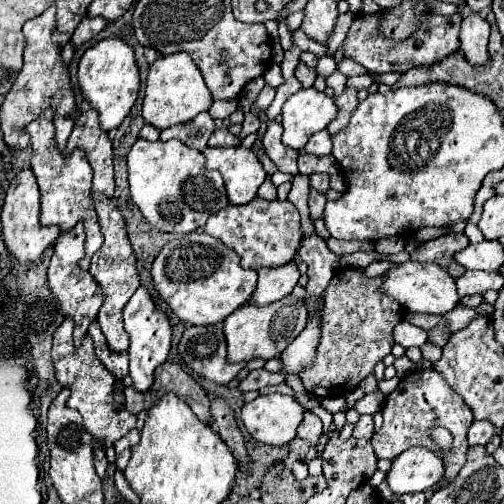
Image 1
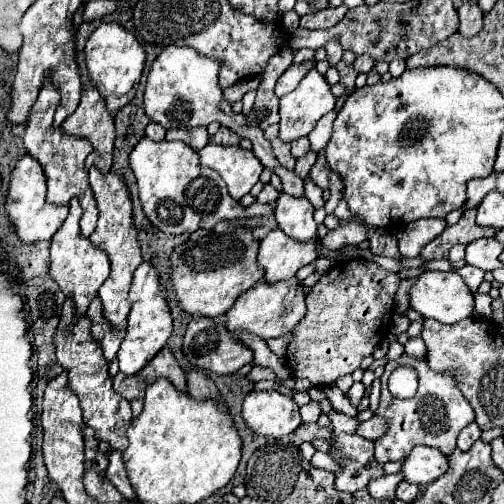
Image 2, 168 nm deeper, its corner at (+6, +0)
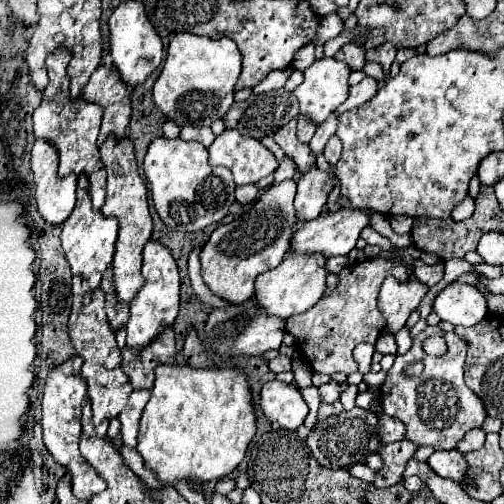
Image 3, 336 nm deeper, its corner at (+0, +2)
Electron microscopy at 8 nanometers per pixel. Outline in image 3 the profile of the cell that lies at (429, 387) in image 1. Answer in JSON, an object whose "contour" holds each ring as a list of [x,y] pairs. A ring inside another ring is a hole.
{"contour":[[[426,327],[426,331],[422,331],[414,339],[408,353],[396,355],[394,365],[390,367],[388,377],[380,387],[380,403],[386,415],[392,415],[406,425],[406,439],[414,445],[430,445],[434,449],[456,449],[460,439],[470,429],[482,427],[486,411],[482,401],[464,383],[464,357],[466,343],[456,333],[446,333],[440,327]],[[432,335],[440,335],[446,339],[446,353],[438,357],[424,353],[422,343]],[[418,357],[424,357],[424,375],[410,381],[404,375],[404,369]]]}

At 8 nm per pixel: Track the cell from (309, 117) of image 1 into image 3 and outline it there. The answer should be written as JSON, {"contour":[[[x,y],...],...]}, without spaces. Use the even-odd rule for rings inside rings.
{"contour":[[[316,59],[304,69],[304,81],[294,89],[300,117],[320,125],[348,97],[350,69],[338,59]]]}

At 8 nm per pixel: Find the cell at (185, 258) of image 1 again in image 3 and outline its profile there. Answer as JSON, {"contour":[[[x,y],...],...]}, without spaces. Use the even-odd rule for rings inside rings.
{"contour":[[[294,181],[272,185],[258,197],[248,213],[240,215],[232,223],[220,225],[210,235],[200,251],[200,263],[202,279],[214,295],[234,305],[248,301],[254,295],[254,279],[260,273],[274,269],[284,259],[286,251],[290,249],[290,231],[294,231],[294,227],[300,227],[300,223],[294,219],[294,195]]]}

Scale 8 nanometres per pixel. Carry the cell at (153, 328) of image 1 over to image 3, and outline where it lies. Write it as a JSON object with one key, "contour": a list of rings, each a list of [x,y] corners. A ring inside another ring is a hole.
{"contour":[[[148,241],[144,247],[144,265],[142,265],[142,277],[144,277],[144,287],[142,291],[134,297],[134,301],[130,303],[130,321],[126,325],[128,329],[128,349],[132,351],[142,351],[144,347],[148,347],[166,327],[174,325],[176,315],[178,315],[178,293],[180,293],[180,275],[178,275],[178,265],[172,259],[170,251],[156,243],[156,241]]]}

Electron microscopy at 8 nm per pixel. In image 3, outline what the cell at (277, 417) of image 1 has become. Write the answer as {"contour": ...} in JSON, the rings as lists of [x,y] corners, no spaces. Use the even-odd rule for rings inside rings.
{"contour":[[[278,379],[268,381],[262,387],[260,409],[270,423],[276,423],[280,429],[286,431],[296,431],[308,415],[308,405],[298,389]]]}

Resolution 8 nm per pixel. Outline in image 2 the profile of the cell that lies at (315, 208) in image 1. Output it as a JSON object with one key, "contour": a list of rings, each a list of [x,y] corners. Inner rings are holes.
{"contour":[[[168,45],[162,49],[162,53],[156,57],[152,71],[148,73],[148,83],[144,91],[144,111],[154,121],[160,123],[164,129],[188,129],[188,127],[208,127],[212,121],[230,127],[238,135],[246,137],[254,145],[254,155],[262,161],[262,165],[270,171],[274,171],[288,195],[300,197],[304,193],[302,179],[294,173],[284,169],[276,163],[272,157],[272,147],[262,137],[262,131],[256,127],[246,125],[242,115],[234,115],[230,109],[230,103],[226,103],[222,89],[218,85],[218,73],[220,73],[220,61],[212,57],[204,57],[196,53],[192,47],[180,47],[180,45]]]}

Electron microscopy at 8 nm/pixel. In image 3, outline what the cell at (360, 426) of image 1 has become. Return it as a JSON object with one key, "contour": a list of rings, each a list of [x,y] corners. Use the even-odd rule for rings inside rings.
{"contour":[[[380,415],[378,417],[378,437],[382,443],[390,443],[390,441],[402,441],[406,433],[406,427],[400,419],[388,417],[388,415]]]}

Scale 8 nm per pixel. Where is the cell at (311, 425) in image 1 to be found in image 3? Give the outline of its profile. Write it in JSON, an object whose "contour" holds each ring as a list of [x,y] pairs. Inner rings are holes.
{"contour":[[[330,381],[330,383],[326,383],[326,385],[320,385],[318,391],[320,391],[322,403],[334,403],[334,401],[340,397],[340,393],[344,391],[344,387],[346,387],[346,385],[340,385],[340,383],[336,383],[336,381]]]}

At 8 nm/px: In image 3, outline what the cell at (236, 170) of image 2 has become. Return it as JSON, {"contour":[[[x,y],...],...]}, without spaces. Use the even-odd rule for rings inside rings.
{"contour":[[[226,129],[208,147],[210,163],[228,167],[236,185],[258,183],[262,177],[276,171],[276,157],[256,139],[242,137],[238,131]]]}

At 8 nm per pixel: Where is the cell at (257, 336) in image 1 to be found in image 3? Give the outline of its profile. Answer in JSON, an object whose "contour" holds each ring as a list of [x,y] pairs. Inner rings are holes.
{"contour":[[[288,251],[288,255],[284,257],[284,261],[278,267],[256,277],[254,303],[266,315],[274,315],[284,321],[292,315],[300,315],[300,313],[308,311],[310,307],[314,307],[318,303],[318,299],[322,297],[322,293],[326,289],[328,273],[324,269],[324,263],[326,261],[322,259],[322,255],[290,255],[290,251]]]}

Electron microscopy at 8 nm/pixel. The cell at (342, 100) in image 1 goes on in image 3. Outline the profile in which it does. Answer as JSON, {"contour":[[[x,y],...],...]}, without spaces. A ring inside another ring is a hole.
{"contour":[[[348,43],[344,45],[334,57],[338,57],[340,61],[346,61],[348,67],[352,67],[352,71],[362,71],[364,65],[366,65],[366,57],[364,57],[364,49],[354,45],[354,43]]]}

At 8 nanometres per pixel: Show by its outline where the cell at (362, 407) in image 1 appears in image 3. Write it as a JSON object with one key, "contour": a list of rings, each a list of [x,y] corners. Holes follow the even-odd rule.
{"contour":[[[404,327],[400,329],[396,335],[396,345],[398,345],[398,353],[396,355],[404,355],[410,347],[412,347],[412,339],[410,339],[410,331]]]}

